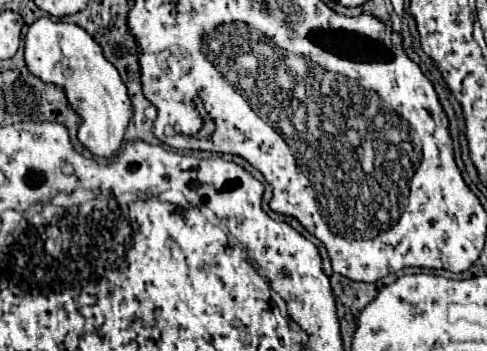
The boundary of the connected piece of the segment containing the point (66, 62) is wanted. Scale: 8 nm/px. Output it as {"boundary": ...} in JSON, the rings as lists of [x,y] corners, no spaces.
{"boundary":[[[40,18],[26,32],[24,58],[34,76],[42,82],[56,84],[66,92],[70,108],[74,108],[82,118],[82,126],[78,130],[80,142],[96,156],[108,158],[116,154],[122,146],[132,106],[118,70],[102,56],[98,42],[76,24]]]}

